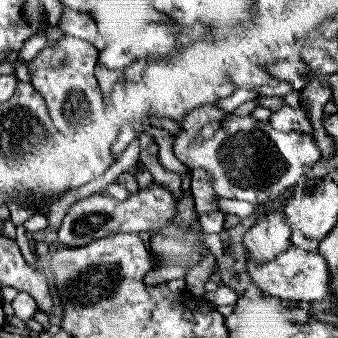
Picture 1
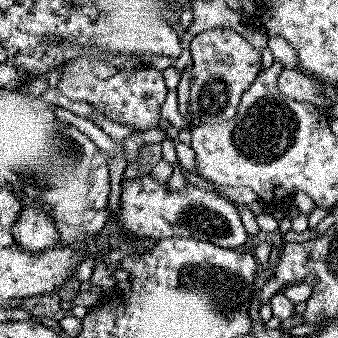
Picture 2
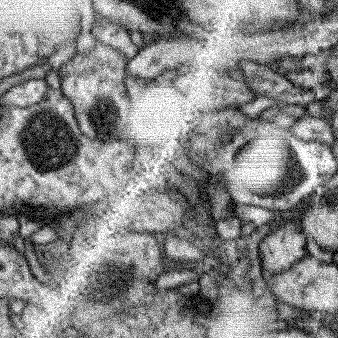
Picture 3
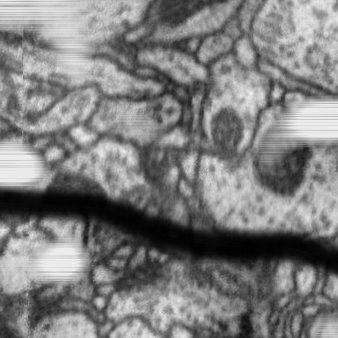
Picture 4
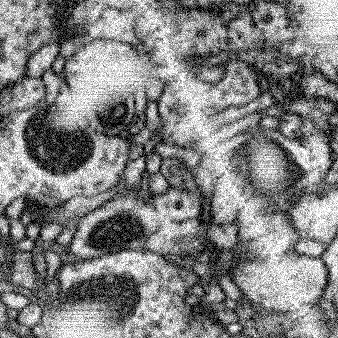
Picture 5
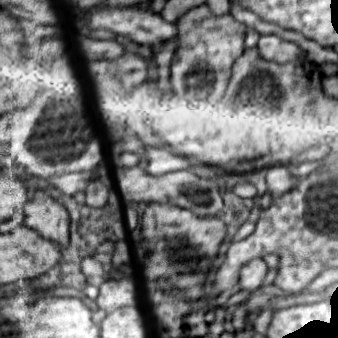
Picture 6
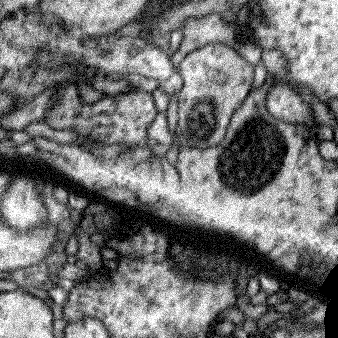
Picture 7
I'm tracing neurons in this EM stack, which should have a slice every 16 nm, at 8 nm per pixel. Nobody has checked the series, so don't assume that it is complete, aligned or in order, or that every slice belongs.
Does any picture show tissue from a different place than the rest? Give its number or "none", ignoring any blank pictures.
none

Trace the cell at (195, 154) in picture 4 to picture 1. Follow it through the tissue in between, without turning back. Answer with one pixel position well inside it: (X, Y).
(127, 135)

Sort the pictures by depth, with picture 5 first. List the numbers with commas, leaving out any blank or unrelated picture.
5, 2, 7, 1, 3, 6, 4

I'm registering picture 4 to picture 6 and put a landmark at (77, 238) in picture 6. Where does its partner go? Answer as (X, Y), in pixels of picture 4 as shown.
(92, 242)

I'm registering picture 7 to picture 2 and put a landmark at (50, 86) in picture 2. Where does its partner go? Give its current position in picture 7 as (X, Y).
(34, 117)

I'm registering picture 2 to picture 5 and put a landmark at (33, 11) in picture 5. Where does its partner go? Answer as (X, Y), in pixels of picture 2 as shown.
(295, 3)

